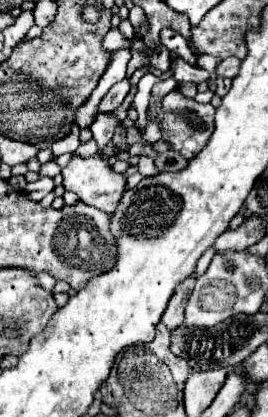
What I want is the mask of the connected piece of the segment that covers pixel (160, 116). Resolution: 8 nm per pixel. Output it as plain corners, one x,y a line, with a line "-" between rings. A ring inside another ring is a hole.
177,90
169,92
163,98
163,106
157,106
155,100
151,98
151,106
149,106
147,112
163,126
161,128
163,138
171,144
171,148
177,150
177,152
181,152
187,160
195,158
205,148
205,144
209,142
209,138
213,134
213,128
215,128
215,122
213,122
215,108
211,104
199,104
195,100
189,100
189,98
185,98

